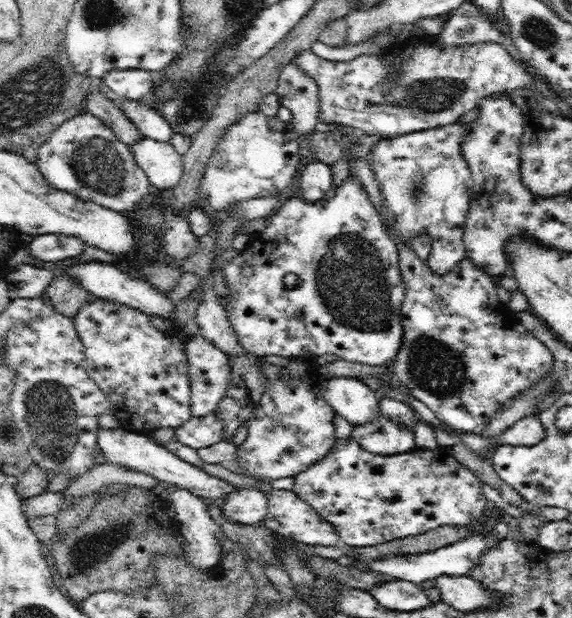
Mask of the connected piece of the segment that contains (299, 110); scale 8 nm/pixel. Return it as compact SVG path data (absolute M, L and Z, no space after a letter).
M290 60L282 66L275 95L292 112L291 125L298 137L313 136L320 114L320 96L315 80Z

